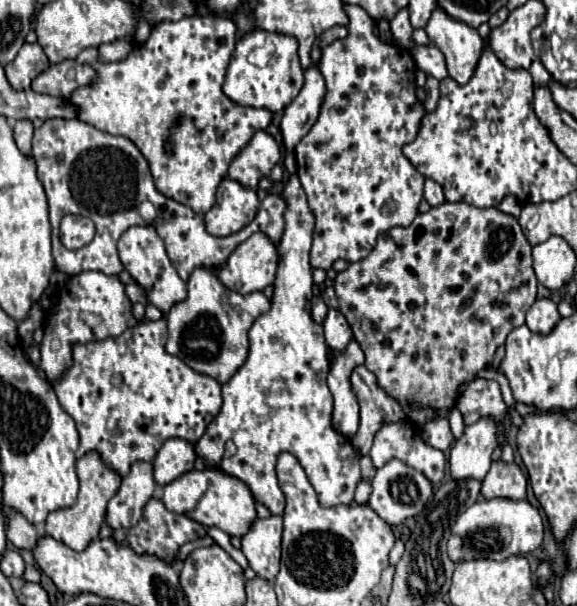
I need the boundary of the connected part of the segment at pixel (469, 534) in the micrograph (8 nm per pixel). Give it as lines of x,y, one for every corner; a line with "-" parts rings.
481,499
473,503
451,527
447,553
453,561
459,559
495,559
503,561
511,555
535,551
543,541
543,521
539,511
527,501
515,499

